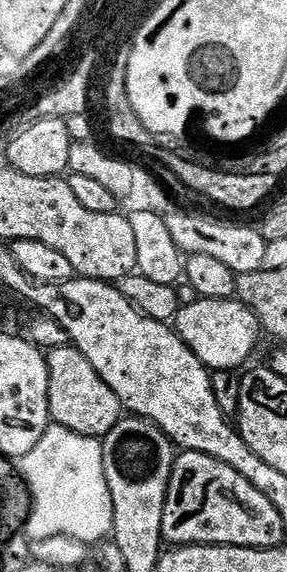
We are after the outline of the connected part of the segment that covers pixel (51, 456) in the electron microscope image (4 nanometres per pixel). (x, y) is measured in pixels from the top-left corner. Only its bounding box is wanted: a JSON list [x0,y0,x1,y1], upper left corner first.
[18,423,114,543]

